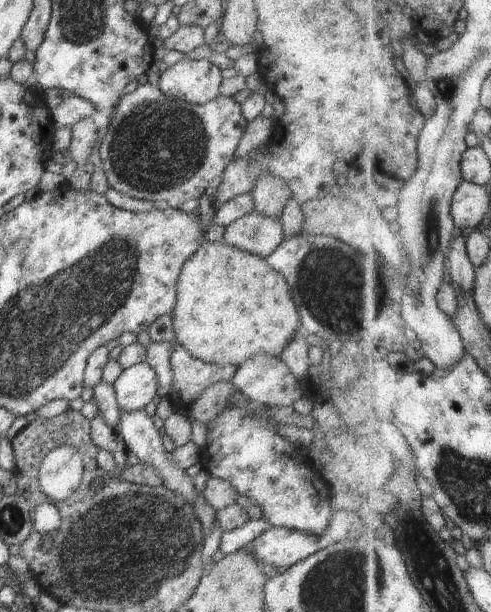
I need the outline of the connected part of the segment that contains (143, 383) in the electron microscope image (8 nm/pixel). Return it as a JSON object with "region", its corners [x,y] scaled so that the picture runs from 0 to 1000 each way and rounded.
{"region":[[[287,592],[248,605],[228,634],[246,672],[267,675],[293,670],[320,645],[320,611],[299,592]]]}

